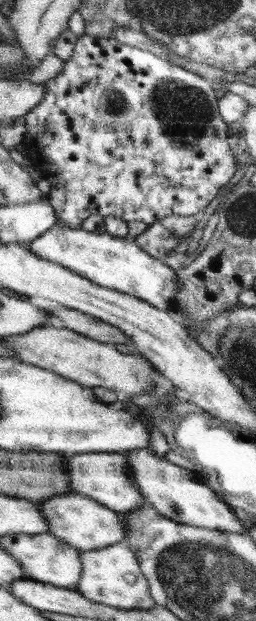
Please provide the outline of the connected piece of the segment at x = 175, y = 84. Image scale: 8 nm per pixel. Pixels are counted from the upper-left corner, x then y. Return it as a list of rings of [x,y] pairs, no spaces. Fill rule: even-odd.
[[[83,34],[78,37],[76,48],[70,59],[64,62],[64,69],[54,79],[48,79],[44,83],[44,88],[46,88],[44,99],[36,104],[36,107],[30,108],[25,115],[26,134],[24,143],[30,166],[34,167],[36,171],[40,171],[41,179],[46,179],[50,183],[51,188],[47,198],[53,205],[55,214],[70,228],[80,227],[81,221],[92,214],[98,214],[102,217],[114,216],[123,219],[125,222],[143,221],[148,224],[160,221],[169,215],[200,215],[236,172],[237,167],[233,151],[226,140],[230,130],[229,126],[232,125],[228,125],[220,115],[219,100],[215,94],[217,87],[200,75],[172,65],[165,59],[153,55],[150,51],[143,51],[138,47],[122,44],[113,38],[98,38]]]

